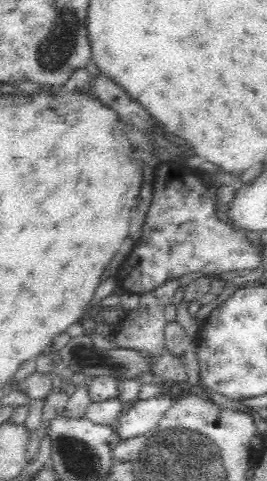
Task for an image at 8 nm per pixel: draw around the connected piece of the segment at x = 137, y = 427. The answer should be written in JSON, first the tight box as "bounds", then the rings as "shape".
{"bounds":[116,396,175,439],"shape":[[[175,396],[152,397],[136,400],[130,409],[116,419],[120,439],[130,439],[150,432],[156,427],[164,412],[173,404]]]}

